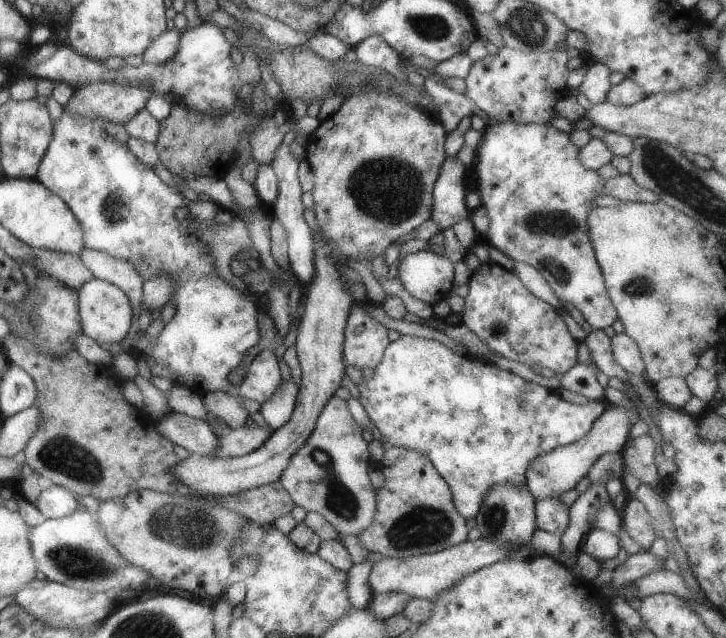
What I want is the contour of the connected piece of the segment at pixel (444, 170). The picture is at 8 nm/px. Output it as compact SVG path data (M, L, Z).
M456 157L445 158L439 176L435 180L431 192L431 220L437 222L442 230L451 228L453 224L467 217L465 206L465 186L463 171L465 166Z

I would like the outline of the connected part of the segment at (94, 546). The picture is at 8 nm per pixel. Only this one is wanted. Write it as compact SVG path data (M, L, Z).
M76 509L73 514L57 519L46 519L29 530L29 546L36 568L45 579L88 592L108 593L117 598L121 592L137 590L150 577L143 568L129 565L101 532L95 512Z

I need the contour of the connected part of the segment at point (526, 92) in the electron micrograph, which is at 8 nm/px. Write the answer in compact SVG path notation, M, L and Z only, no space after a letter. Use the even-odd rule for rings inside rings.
M504 46L497 53L488 53L472 62L465 76L465 93L478 110L497 121L518 124L548 124L557 116L555 102L567 80L567 54L565 51L536 51L523 53Z

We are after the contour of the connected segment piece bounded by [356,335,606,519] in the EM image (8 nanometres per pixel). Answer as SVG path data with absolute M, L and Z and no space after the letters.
M401 335L395 342L391 342L385 350L383 350L381 362L373 366L372 376L369 378L363 376L360 383L356 386L359 393L359 402L361 406L363 406L363 410L365 410L369 421L386 441L385 444L389 444L390 447L402 447L413 450L414 452L421 452L421 454L427 456L433 469L447 484L455 510L457 510L457 514L463 519L474 518L477 515L485 492L489 491L489 488L492 488L495 484L513 484L513 486L517 486L517 488L523 486L523 484L525 484L525 472L529 467L529 462L531 462L533 458L537 458L537 456L545 454L545 452L549 452L549 450L572 444L579 440L579 438L585 436L585 434L589 432L589 428L591 428L593 422L601 416L606 408L605 401L597 400L589 400L585 402L585 404L577 406L570 404L562 400L558 391L543 388L543 386L527 382L511 372L500 370L489 360L475 358L468 354L457 356L455 352L451 352L449 348L445 348L445 346L440 343L430 339L411 337L408 335Z

